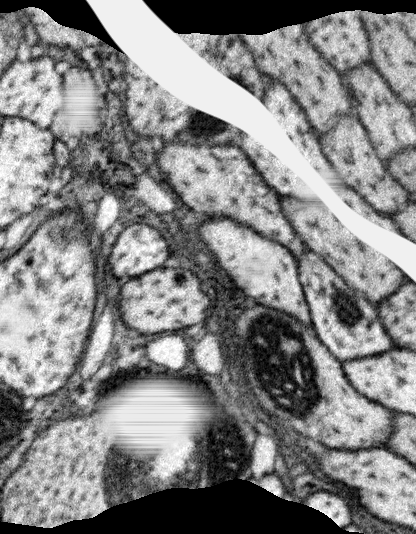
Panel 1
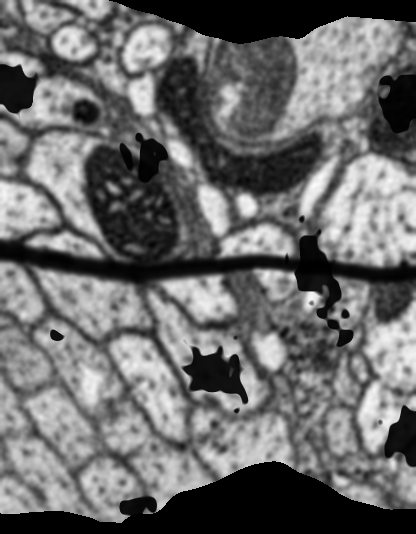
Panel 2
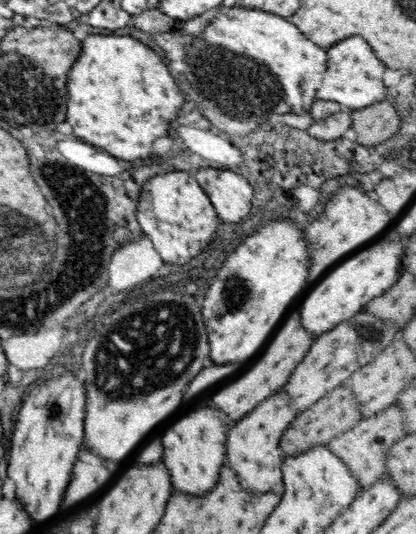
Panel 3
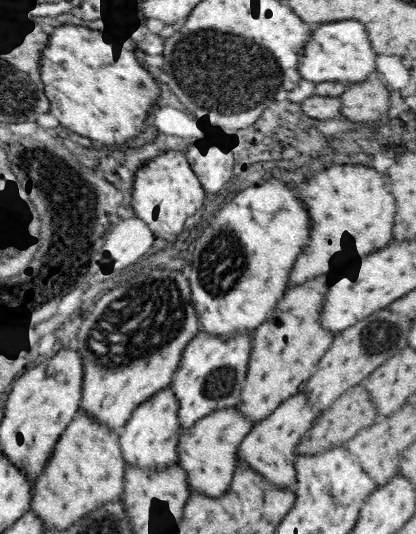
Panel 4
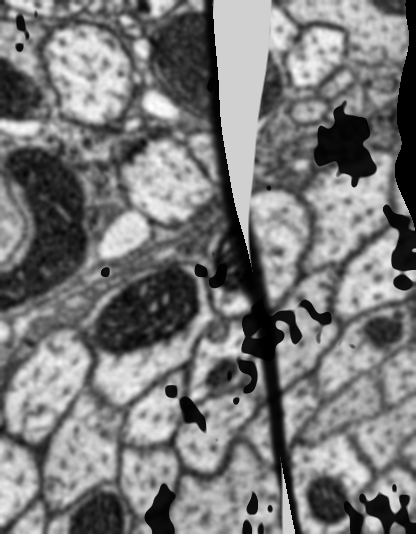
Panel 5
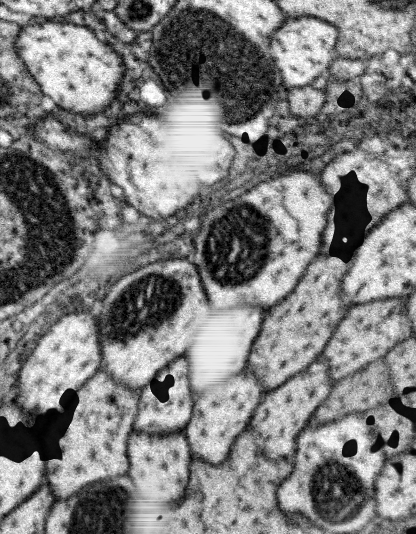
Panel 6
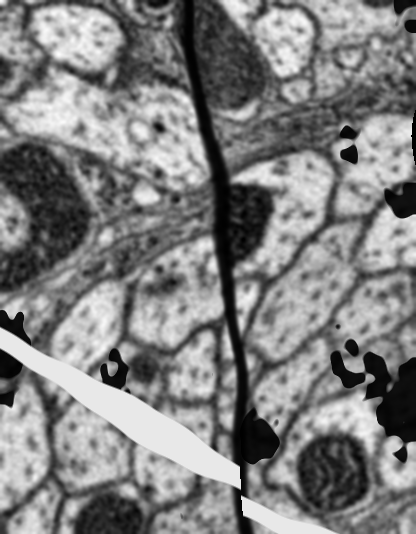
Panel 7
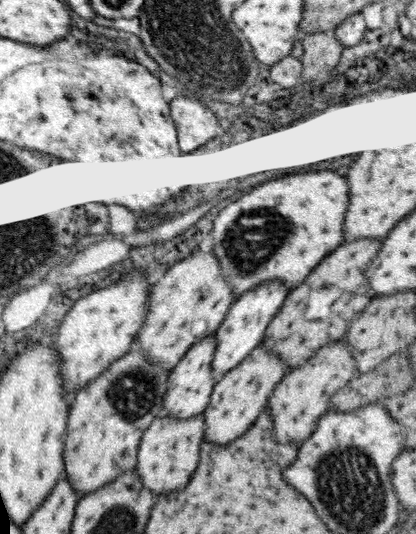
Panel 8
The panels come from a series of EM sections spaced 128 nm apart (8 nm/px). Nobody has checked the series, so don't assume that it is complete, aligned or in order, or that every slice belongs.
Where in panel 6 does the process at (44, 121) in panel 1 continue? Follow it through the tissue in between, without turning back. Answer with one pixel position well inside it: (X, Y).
(302, 49)

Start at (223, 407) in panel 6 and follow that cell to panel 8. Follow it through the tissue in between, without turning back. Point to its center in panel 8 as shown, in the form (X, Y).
(239, 396)

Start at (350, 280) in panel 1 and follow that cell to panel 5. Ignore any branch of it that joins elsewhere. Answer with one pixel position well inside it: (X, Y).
(287, 349)

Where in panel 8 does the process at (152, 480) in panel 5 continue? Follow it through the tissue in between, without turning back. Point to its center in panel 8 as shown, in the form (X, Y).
(167, 457)

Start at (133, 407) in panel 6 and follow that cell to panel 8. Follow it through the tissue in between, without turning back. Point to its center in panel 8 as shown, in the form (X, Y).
(104, 437)

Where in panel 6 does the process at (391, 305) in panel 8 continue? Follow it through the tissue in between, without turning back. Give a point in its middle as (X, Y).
(367, 334)

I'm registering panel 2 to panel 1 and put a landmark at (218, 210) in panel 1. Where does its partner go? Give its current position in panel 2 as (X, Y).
(195, 313)

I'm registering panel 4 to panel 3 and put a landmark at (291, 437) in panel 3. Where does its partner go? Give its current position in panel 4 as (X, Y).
(305, 451)

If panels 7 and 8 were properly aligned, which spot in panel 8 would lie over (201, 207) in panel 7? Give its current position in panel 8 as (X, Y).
(176, 240)

